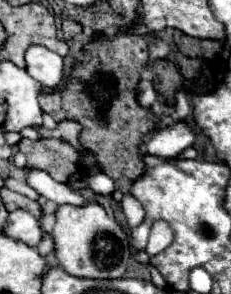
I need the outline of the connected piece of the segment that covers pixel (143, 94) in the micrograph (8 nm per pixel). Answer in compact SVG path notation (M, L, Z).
M140 80L138 84L138 102L144 106L144 108L150 108L156 100L156 92L152 88L152 82L148 80Z

